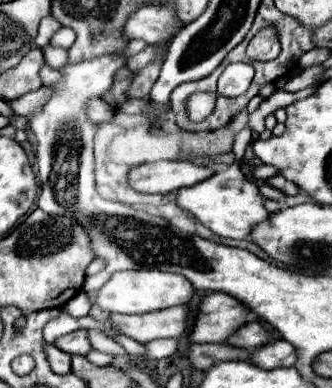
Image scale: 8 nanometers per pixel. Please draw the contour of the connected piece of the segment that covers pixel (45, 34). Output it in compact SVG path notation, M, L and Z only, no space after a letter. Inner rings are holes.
M47 16L47 18L43 18L41 20L41 28L39 28L39 34L37 34L37 40L35 40L35 44L37 44L37 48L39 50L43 50L47 44L49 44L49 40L51 40L51 36L57 32L61 28L61 24L53 18L53 16Z

